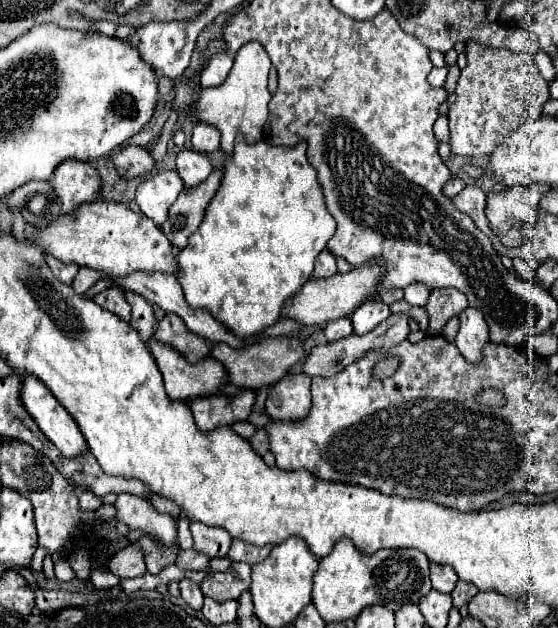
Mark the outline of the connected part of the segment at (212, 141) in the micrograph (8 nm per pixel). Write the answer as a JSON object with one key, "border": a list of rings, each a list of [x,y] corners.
{"border":[[[199,122],[193,128],[193,148],[197,152],[219,150],[219,130],[207,122]]]}

